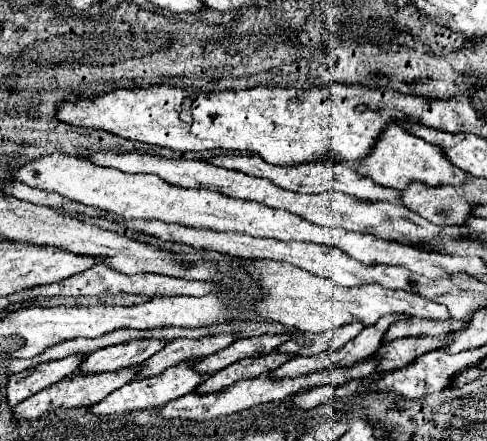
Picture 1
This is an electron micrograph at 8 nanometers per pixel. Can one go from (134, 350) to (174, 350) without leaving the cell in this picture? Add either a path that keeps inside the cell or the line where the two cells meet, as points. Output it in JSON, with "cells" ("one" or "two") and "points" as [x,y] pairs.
{"cells":"two","points":[[140,366],[149,357],[164,349],[168,342]]}

